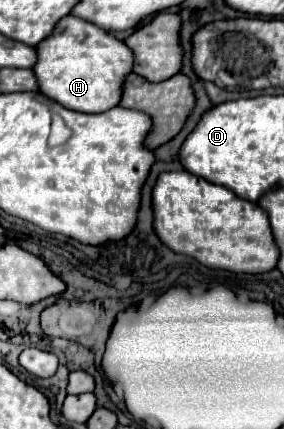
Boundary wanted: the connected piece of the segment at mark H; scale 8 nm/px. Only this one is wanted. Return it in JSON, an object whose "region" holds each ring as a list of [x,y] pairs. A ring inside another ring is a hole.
{"region":[[[63,16],[55,24],[55,30],[35,46],[35,52],[37,62],[33,74],[39,92],[77,112],[105,112],[117,106],[119,80],[123,80],[133,66],[133,54],[121,40],[75,16]]]}

